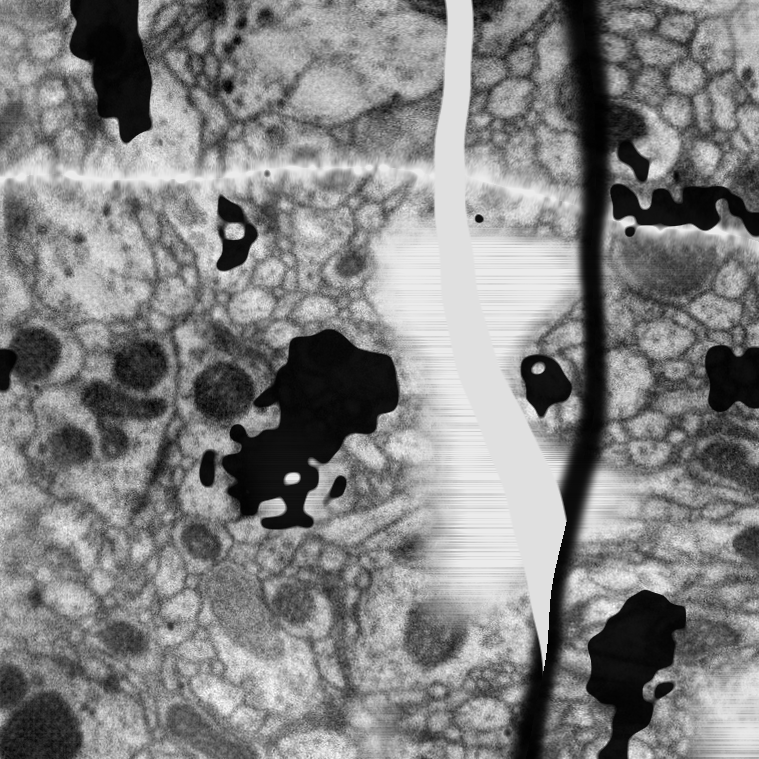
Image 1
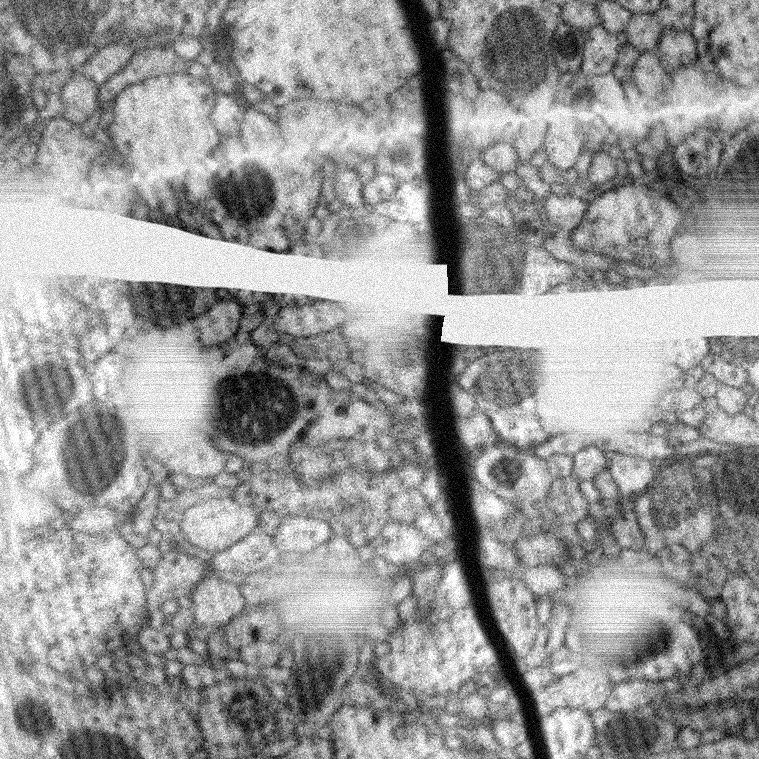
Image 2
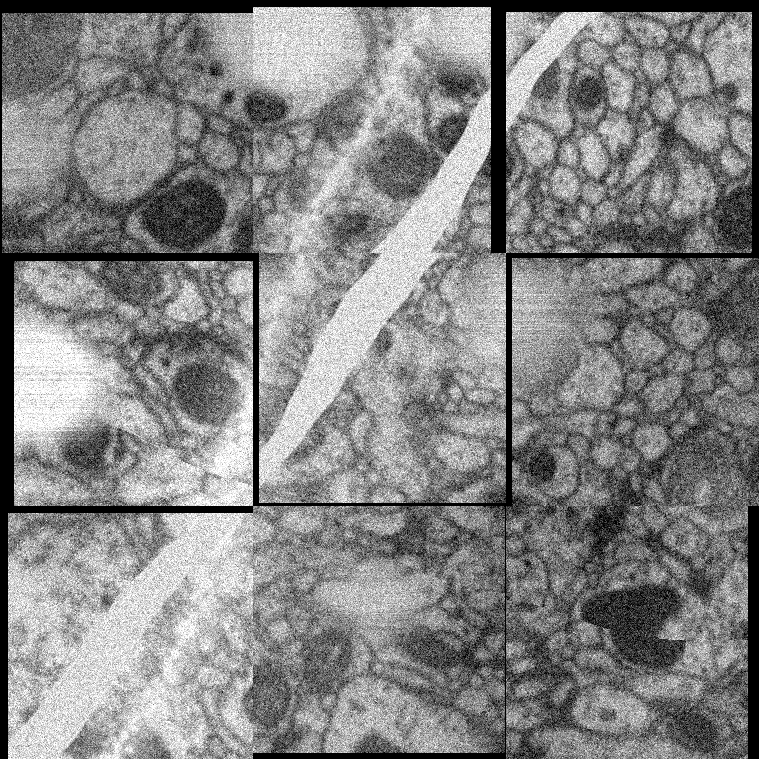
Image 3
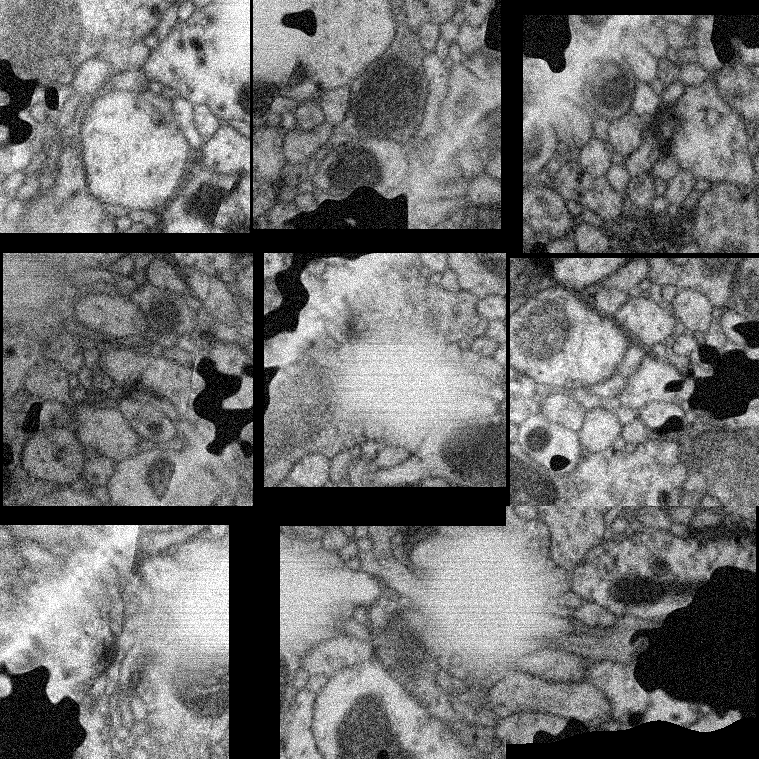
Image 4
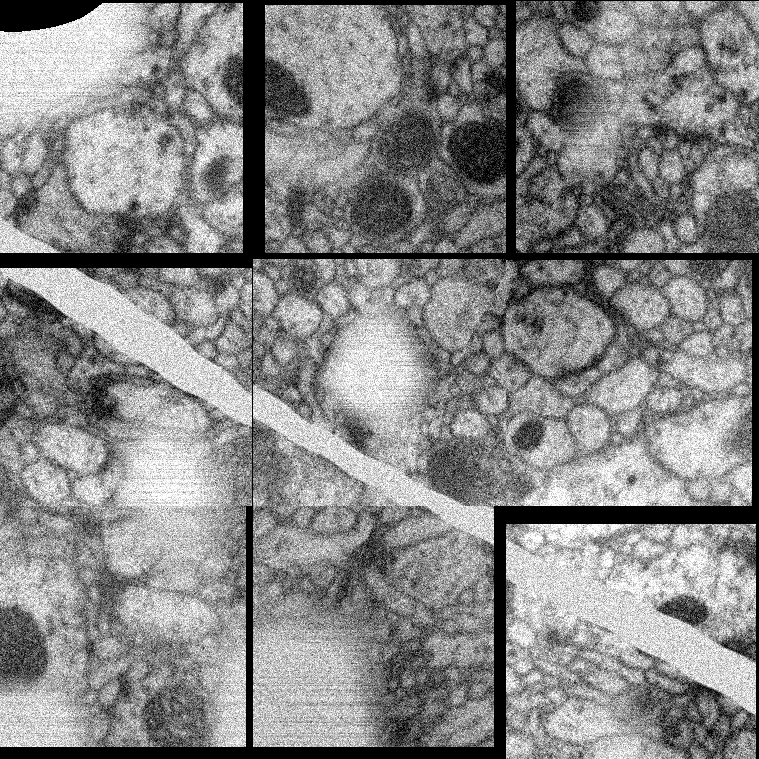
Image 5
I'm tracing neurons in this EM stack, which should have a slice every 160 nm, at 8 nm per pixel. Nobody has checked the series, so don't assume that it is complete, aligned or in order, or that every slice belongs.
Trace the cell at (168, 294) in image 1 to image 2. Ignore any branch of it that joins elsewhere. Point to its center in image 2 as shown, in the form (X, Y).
(215, 328)

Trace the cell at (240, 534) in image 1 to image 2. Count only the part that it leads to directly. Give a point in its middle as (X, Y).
(295, 535)

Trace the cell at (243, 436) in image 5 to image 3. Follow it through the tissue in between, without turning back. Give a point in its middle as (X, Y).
(264, 431)

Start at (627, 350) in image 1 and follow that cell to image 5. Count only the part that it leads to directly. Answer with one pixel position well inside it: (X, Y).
(557, 331)

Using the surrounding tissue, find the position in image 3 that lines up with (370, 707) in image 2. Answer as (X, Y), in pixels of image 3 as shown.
(380, 683)

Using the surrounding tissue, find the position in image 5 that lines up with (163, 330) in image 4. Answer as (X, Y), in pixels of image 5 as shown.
(175, 319)

